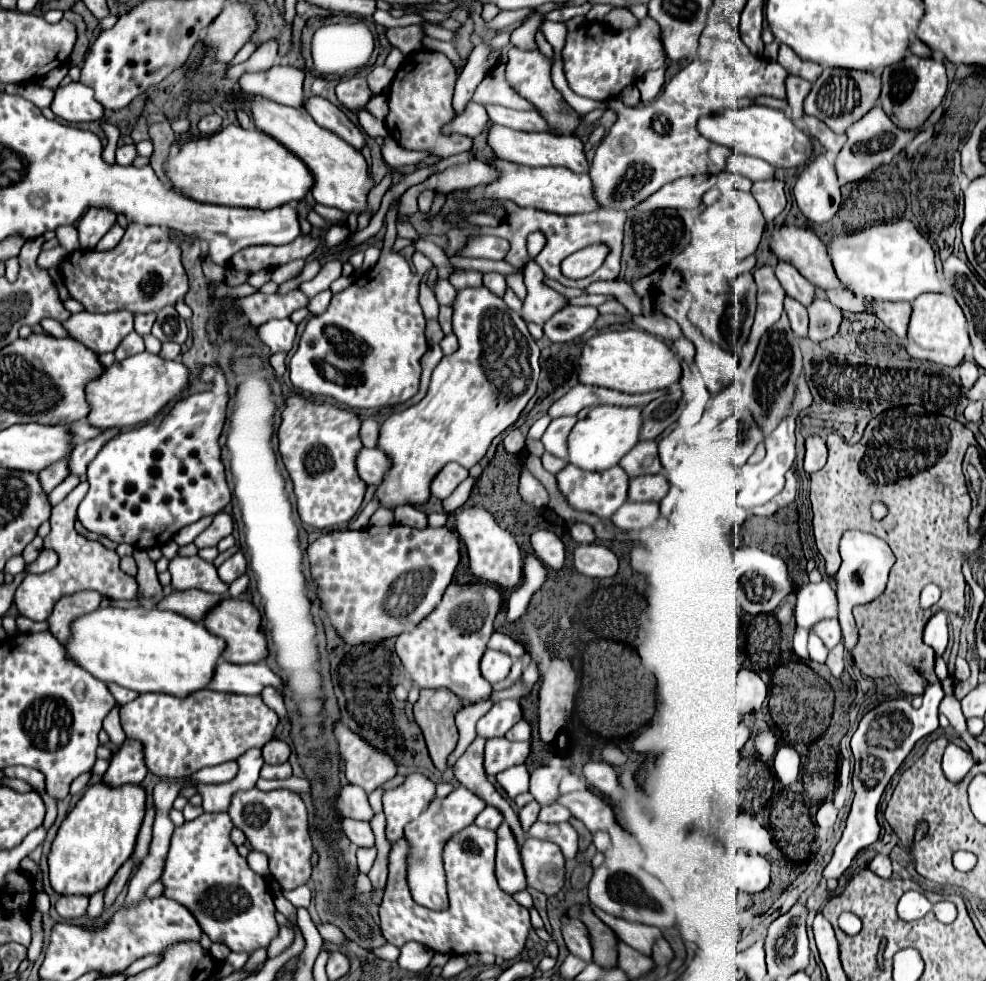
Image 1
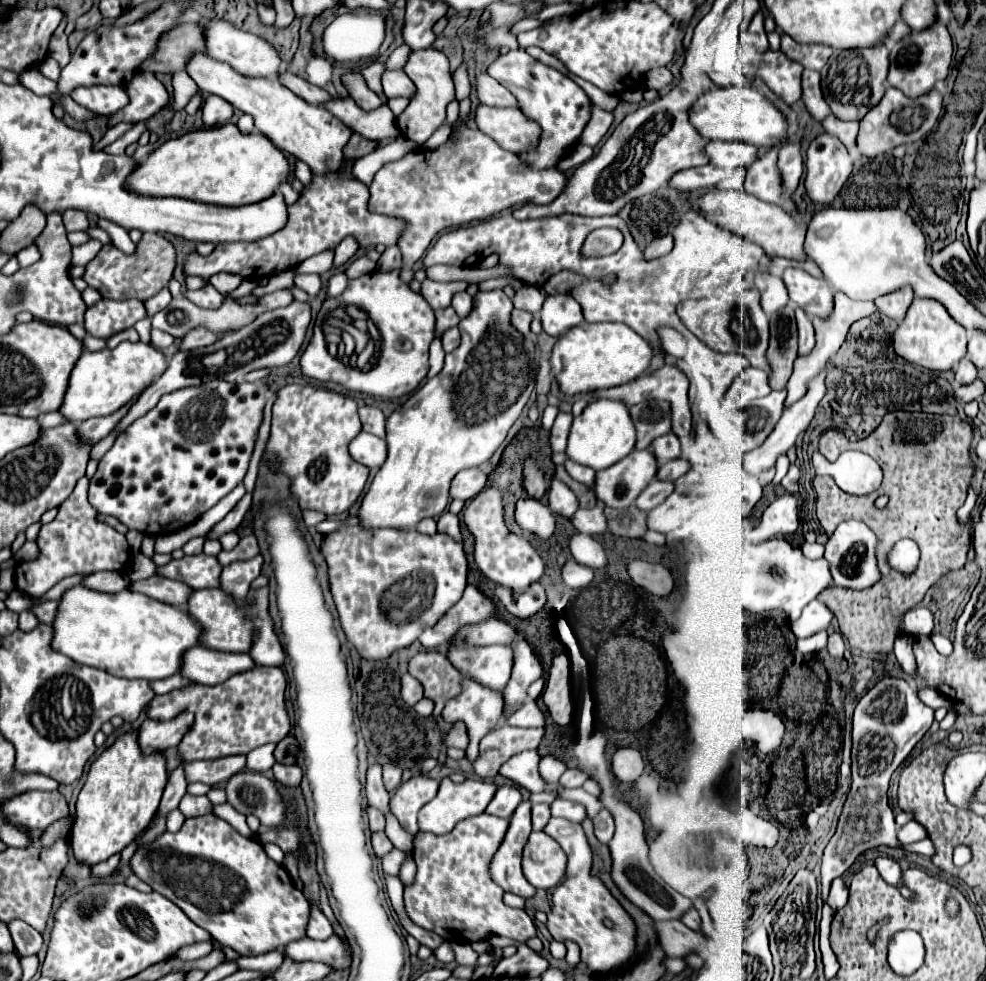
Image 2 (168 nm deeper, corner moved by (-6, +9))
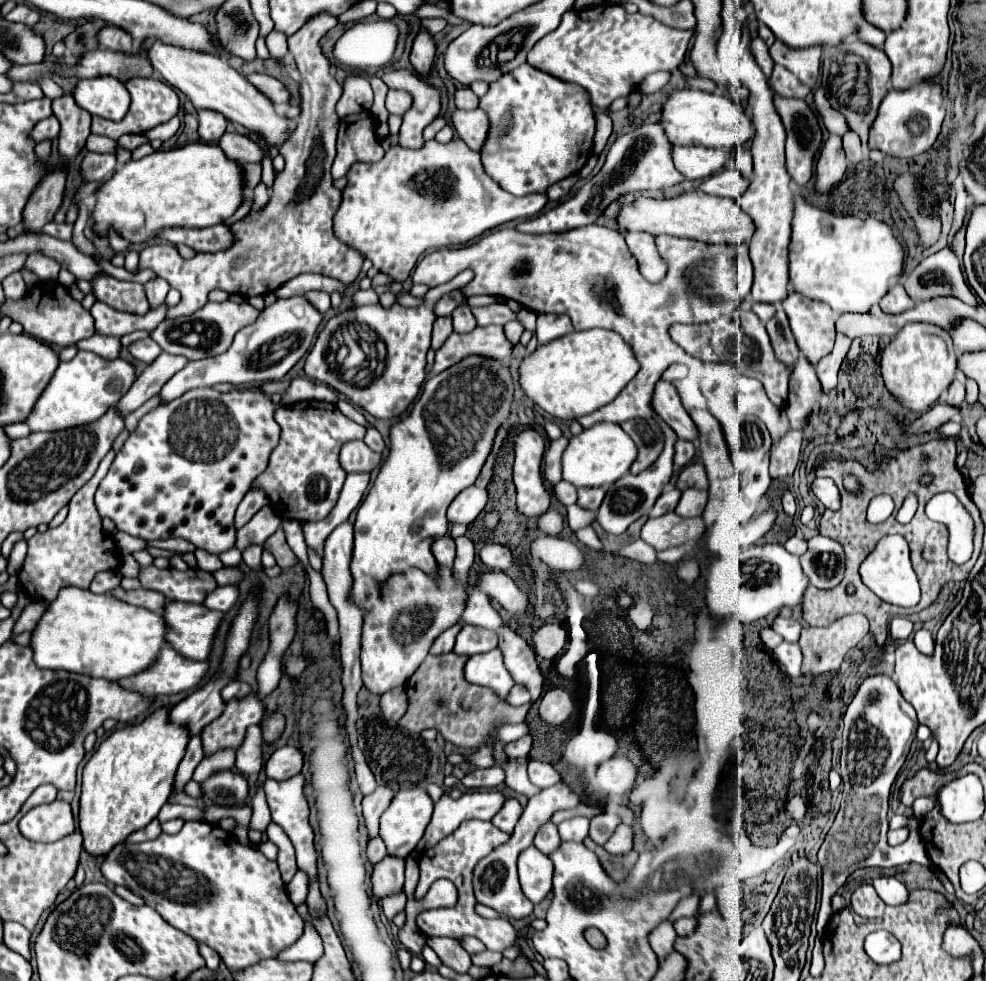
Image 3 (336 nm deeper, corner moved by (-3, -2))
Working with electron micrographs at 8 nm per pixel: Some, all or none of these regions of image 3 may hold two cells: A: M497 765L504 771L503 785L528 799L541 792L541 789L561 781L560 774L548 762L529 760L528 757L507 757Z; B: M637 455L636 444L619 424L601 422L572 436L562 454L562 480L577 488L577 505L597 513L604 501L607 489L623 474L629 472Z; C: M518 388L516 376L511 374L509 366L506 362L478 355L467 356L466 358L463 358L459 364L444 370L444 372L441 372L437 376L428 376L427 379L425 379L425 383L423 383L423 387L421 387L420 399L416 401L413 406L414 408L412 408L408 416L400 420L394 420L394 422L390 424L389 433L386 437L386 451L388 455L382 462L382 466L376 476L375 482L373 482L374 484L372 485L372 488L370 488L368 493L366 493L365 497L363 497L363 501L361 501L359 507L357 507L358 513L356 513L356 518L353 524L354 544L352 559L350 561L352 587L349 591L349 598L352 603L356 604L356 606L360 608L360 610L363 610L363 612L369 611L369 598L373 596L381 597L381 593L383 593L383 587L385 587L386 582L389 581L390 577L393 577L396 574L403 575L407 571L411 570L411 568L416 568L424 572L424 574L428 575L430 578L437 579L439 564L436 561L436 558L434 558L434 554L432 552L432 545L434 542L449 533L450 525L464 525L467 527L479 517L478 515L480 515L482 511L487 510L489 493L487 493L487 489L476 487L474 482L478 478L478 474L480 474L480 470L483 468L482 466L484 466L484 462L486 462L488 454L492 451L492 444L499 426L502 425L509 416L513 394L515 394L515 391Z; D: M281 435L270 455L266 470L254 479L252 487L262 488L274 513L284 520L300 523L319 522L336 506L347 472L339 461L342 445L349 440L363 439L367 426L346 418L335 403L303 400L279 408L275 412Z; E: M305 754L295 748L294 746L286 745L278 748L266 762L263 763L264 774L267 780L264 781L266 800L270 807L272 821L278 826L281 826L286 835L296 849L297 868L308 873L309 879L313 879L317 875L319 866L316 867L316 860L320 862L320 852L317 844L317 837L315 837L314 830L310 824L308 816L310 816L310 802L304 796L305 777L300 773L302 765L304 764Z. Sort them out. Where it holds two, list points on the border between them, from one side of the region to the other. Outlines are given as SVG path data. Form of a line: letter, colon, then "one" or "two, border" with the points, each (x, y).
A: two, border (529, 760), (526, 766), (528, 778), (541, 788)
B: two, border (577, 488), (598, 486), (605, 486), (607, 488)
C: two, border (473, 485), (462, 489), (447, 507), (446, 518), (450, 524)
D: one
E: two, border (299, 773), (287, 779), (267, 779)

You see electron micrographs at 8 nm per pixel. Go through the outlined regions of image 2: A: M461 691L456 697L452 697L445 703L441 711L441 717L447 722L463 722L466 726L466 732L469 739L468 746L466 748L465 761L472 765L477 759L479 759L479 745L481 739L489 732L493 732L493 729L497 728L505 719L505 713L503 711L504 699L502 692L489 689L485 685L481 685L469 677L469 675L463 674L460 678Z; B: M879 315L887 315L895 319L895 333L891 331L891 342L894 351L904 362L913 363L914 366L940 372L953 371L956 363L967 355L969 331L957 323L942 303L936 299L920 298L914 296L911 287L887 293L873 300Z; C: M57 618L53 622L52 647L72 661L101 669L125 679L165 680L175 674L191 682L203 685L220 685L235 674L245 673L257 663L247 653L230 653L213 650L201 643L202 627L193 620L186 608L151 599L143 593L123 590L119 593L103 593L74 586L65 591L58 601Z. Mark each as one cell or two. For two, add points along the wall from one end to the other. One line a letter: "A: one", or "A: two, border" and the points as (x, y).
A: one
B: two, border (914, 296), (906, 313), (896, 323)
C: two, border (201, 644), (193, 646), (182, 656), (180, 673)

